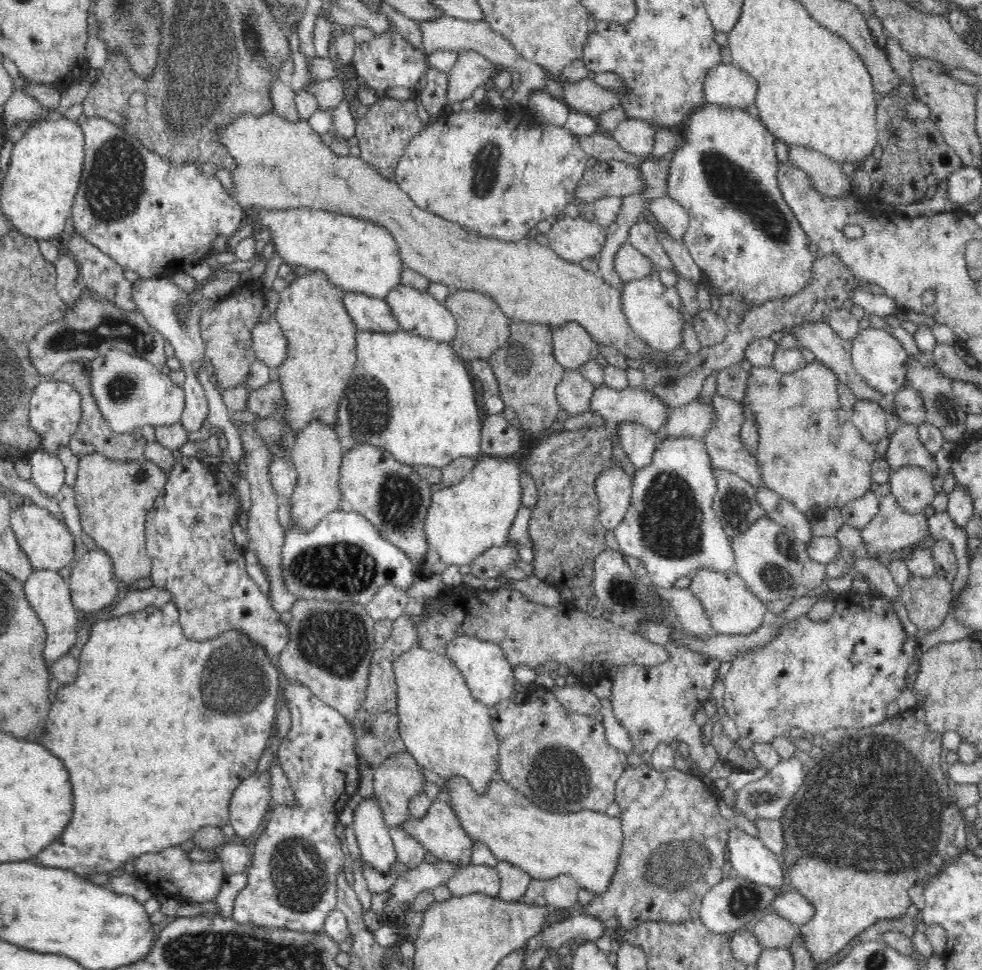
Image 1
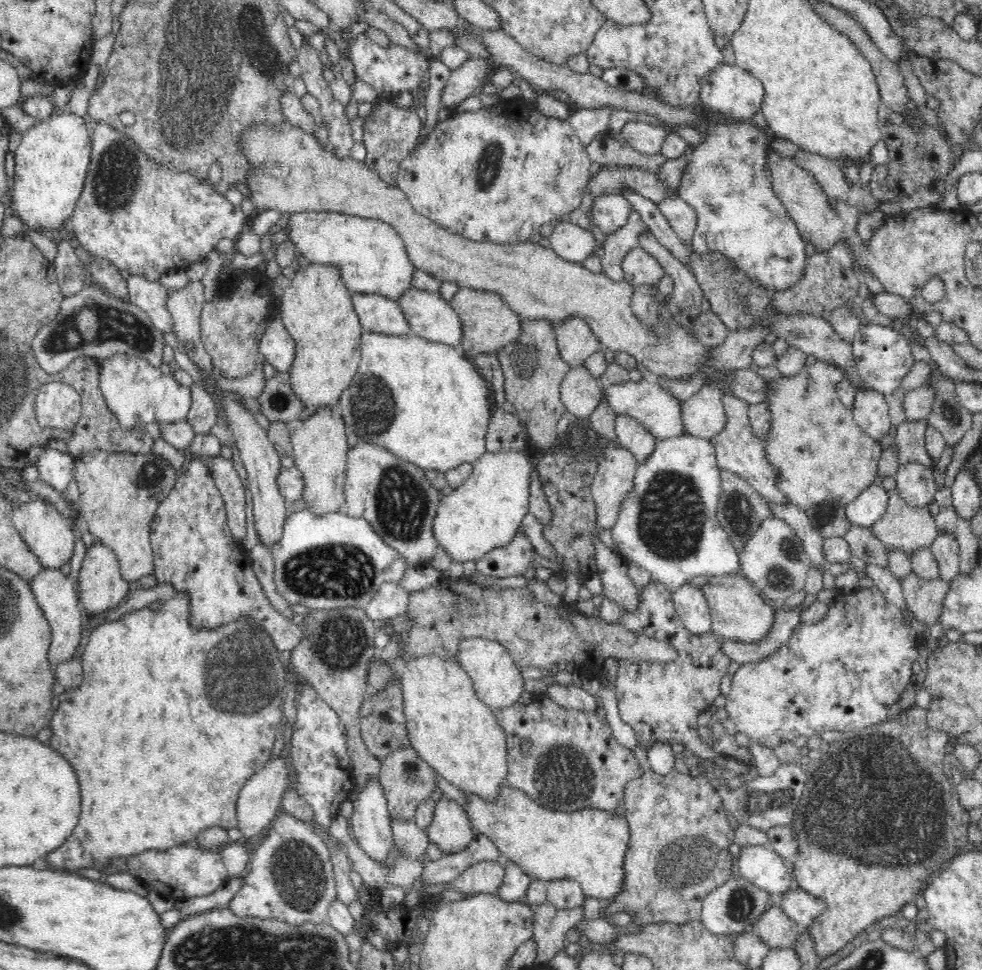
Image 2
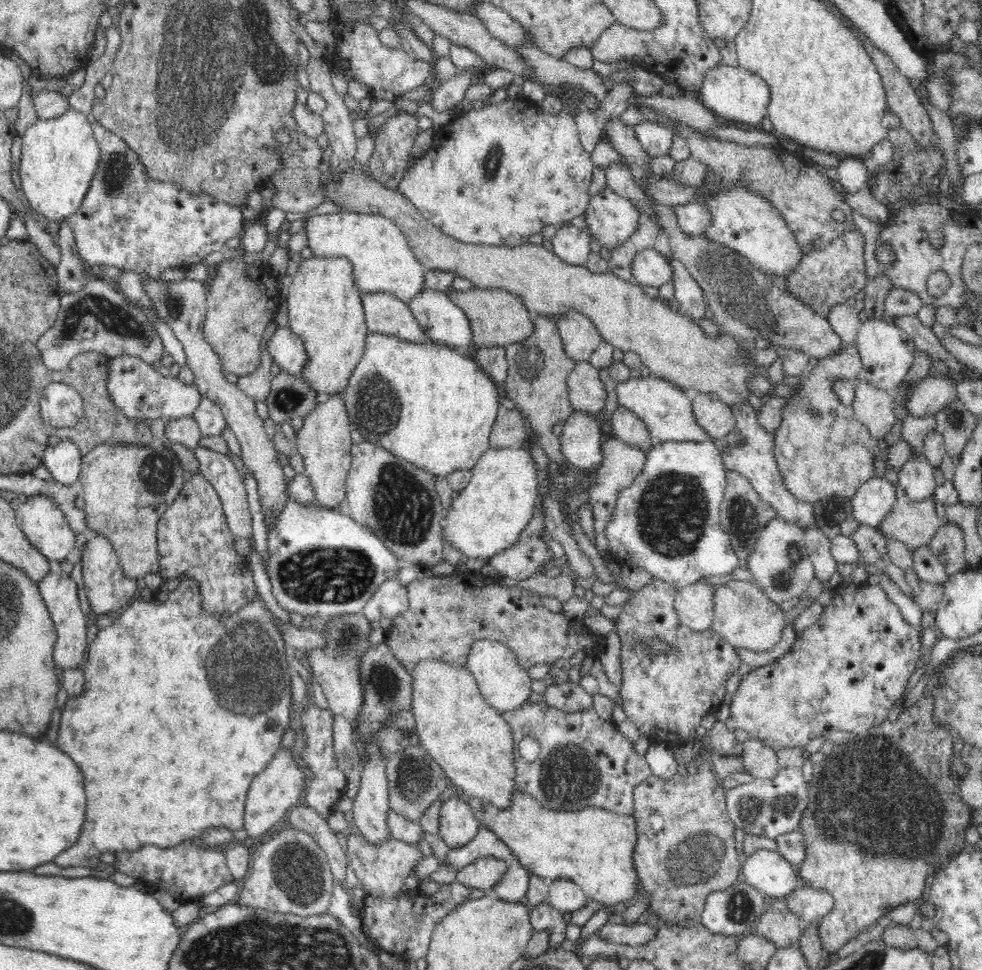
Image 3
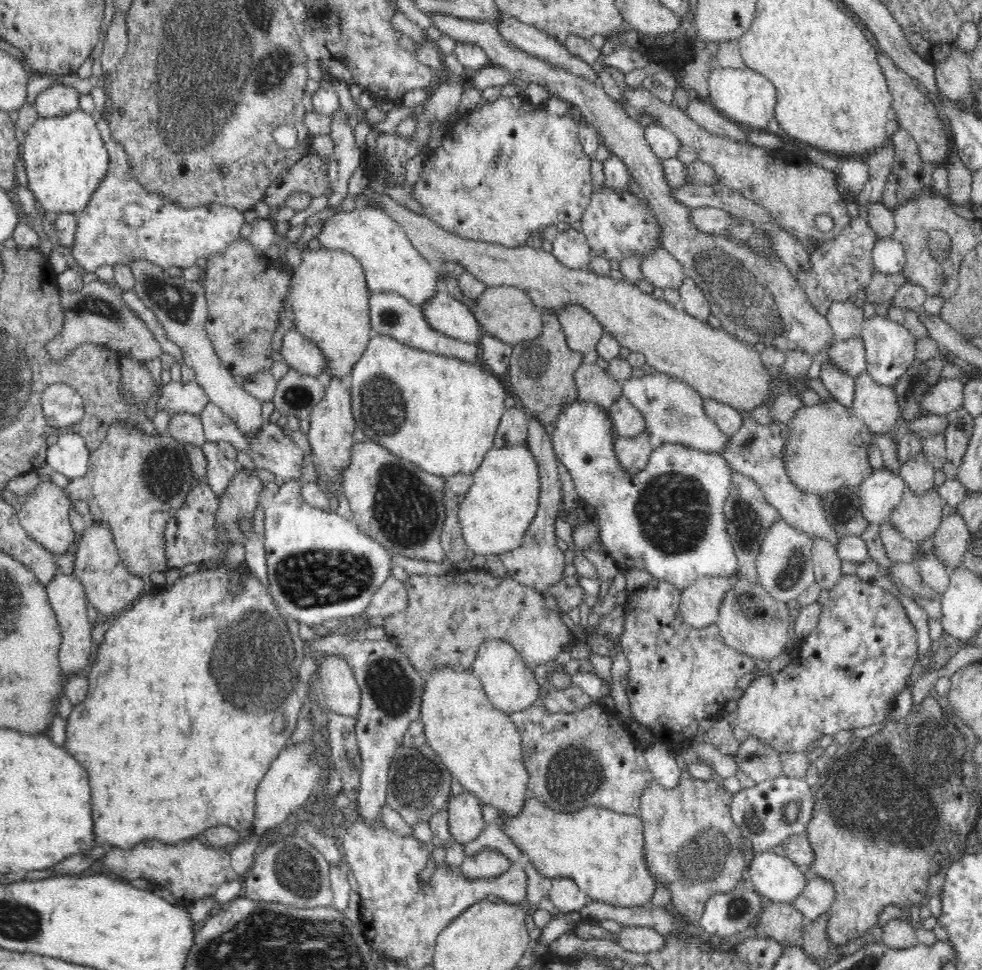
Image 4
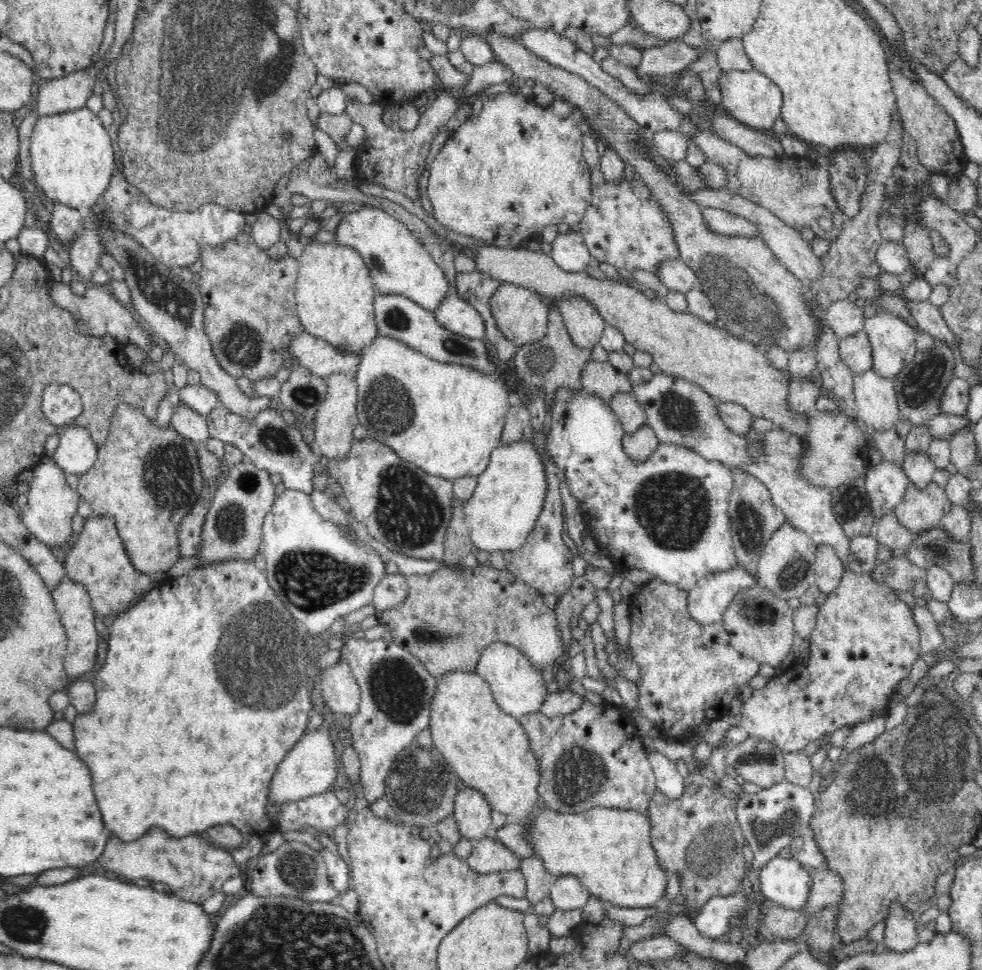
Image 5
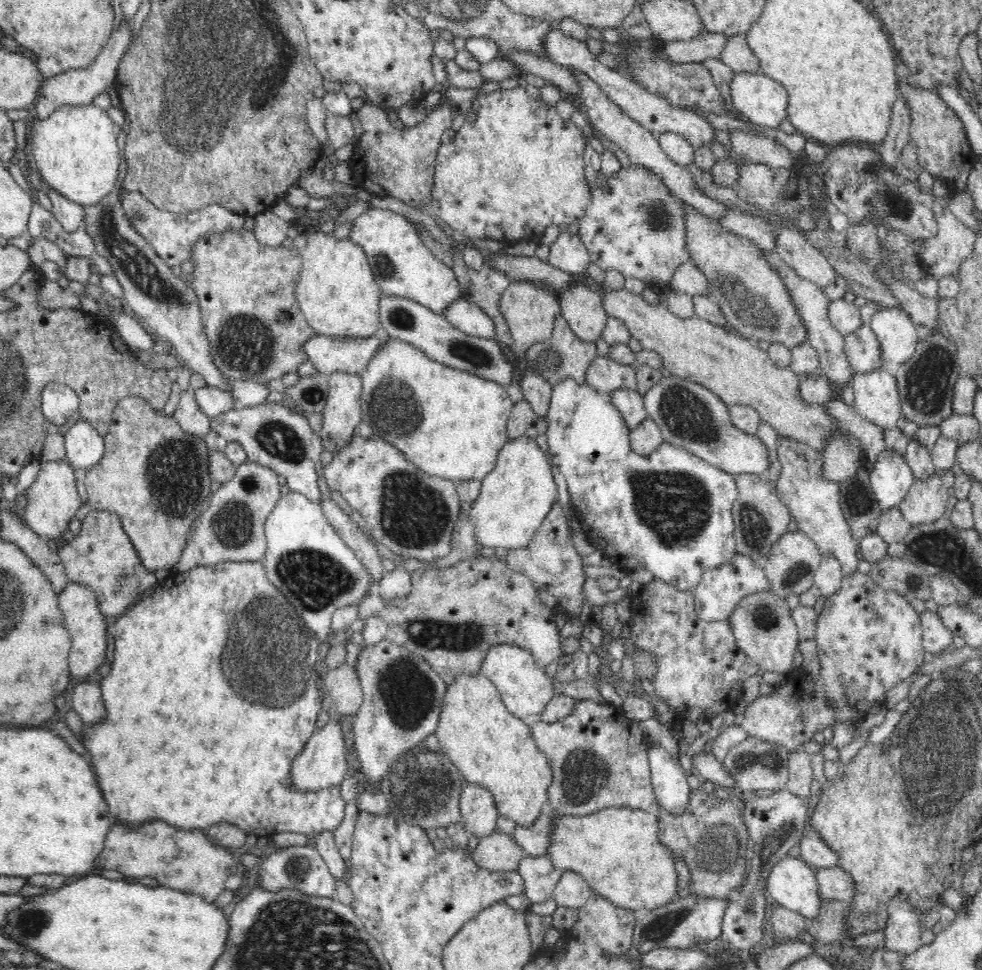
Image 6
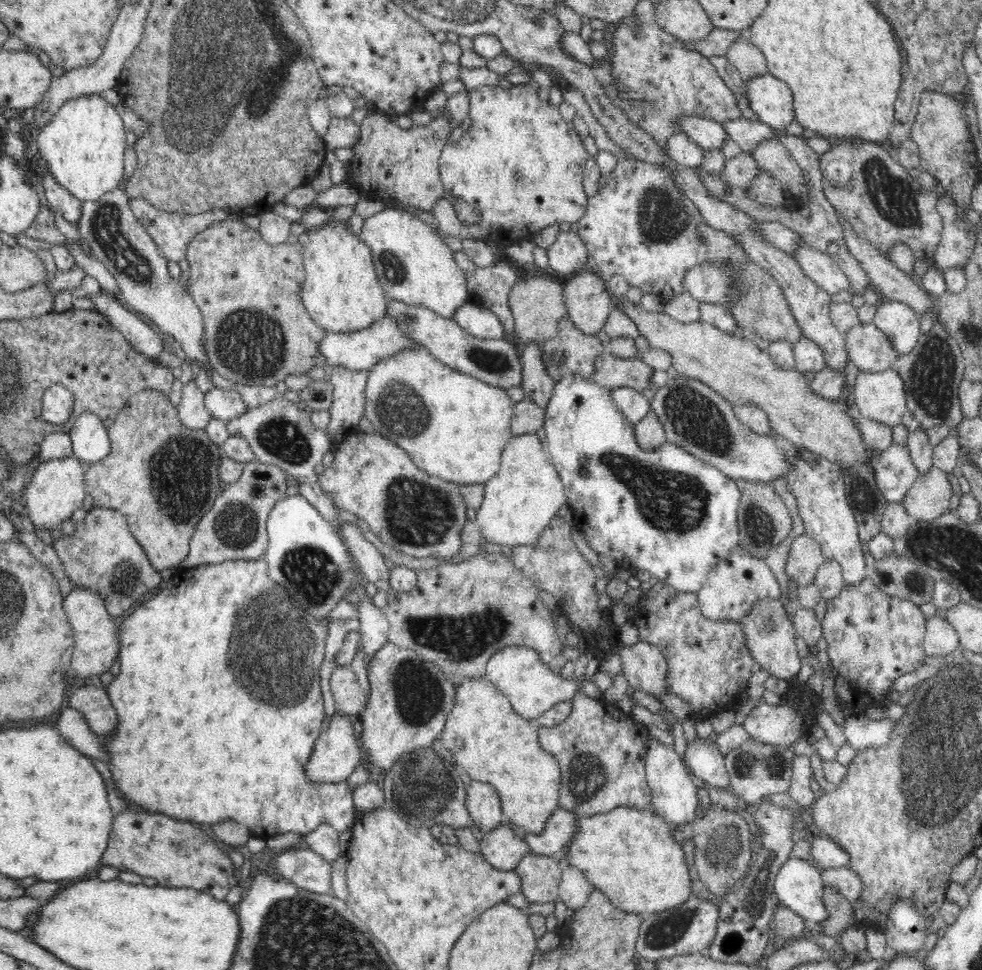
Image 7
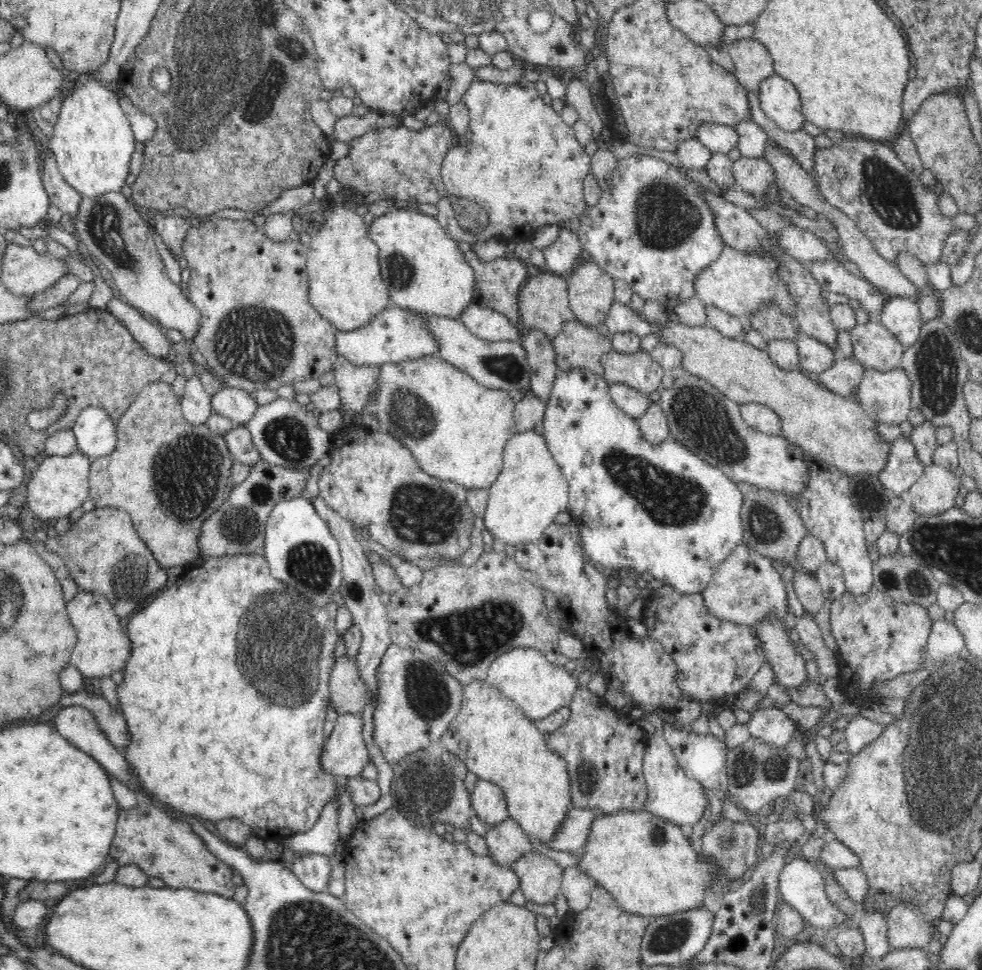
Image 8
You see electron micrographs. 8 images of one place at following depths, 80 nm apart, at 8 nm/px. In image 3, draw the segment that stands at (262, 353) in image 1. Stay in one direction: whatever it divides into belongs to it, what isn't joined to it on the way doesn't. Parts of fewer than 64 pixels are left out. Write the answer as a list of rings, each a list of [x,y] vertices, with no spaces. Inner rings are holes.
[[[277,326],[267,344],[267,350],[280,370],[288,371],[293,375],[300,375],[300,372],[304,370],[306,360],[308,360],[302,339],[290,328]]]

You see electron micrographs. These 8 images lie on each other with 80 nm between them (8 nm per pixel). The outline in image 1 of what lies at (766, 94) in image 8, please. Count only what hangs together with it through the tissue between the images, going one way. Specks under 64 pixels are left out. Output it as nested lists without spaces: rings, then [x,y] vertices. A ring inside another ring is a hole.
[[[719,65],[707,73],[712,86],[703,86],[705,102],[746,110],[755,104],[758,83],[746,72],[730,65]]]

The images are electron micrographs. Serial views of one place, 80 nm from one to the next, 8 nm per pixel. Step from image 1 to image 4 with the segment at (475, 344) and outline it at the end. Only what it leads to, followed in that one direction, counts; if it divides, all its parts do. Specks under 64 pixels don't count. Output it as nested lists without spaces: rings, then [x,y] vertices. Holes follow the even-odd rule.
[[[508,285],[490,287],[482,292],[482,296],[476,302],[468,300],[465,296],[460,301],[478,319],[480,335],[488,333],[488,335],[492,335],[502,342],[515,345],[516,342],[531,341],[532,338],[542,334],[543,311],[534,306],[528,293],[524,292],[521,288]]]

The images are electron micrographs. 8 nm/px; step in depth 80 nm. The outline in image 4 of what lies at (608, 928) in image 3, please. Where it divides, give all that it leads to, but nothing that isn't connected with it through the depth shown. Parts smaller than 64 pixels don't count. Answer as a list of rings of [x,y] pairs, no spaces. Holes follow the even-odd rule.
[[[622,927],[616,942],[626,951],[649,954],[663,950],[664,935],[649,927]]]

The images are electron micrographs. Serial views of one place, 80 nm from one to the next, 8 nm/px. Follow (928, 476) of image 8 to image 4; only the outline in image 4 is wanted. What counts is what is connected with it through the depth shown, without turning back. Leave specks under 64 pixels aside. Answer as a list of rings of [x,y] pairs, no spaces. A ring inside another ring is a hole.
[[[908,488],[889,515],[889,522],[915,546],[932,540],[947,509],[936,489],[916,495]]]

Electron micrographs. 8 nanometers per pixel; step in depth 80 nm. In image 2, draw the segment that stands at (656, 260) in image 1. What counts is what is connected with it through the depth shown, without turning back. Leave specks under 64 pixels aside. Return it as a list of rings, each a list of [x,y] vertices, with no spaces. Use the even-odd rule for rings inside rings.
[[[648,228],[638,238],[638,246],[658,259],[664,272],[671,276],[673,293],[670,297],[676,300],[680,308],[685,310],[692,319],[702,313],[703,290],[694,273],[680,259],[674,257],[666,247],[662,246],[662,243]]]

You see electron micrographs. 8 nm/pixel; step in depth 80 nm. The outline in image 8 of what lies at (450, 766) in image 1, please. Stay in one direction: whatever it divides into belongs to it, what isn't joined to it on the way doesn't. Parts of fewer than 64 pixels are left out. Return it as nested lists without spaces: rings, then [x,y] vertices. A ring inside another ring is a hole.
[[[477,680],[463,686],[462,706],[440,738],[448,752],[464,762],[470,772],[479,779],[500,786],[506,797],[508,816],[518,822],[528,836],[538,838],[542,843],[554,838],[558,826],[566,820],[568,810],[573,808],[566,762],[558,753],[548,748],[544,736],[545,733],[522,713],[516,702],[504,696],[486,680]]]

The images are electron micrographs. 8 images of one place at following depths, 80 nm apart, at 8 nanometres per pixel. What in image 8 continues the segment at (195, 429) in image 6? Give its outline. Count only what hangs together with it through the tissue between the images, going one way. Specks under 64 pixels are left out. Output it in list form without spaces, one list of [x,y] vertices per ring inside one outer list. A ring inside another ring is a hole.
[[[199,371],[186,381],[185,393],[181,399],[181,412],[183,418],[190,425],[207,424],[213,412],[211,395],[206,392],[200,381]]]

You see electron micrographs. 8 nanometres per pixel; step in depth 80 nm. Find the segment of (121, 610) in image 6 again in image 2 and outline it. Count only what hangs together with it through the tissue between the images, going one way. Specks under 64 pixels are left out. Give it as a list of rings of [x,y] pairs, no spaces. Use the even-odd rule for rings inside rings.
[[[99,541],[85,552],[79,570],[79,594],[81,604],[92,614],[105,614],[128,594],[128,581],[120,574],[114,551]]]

